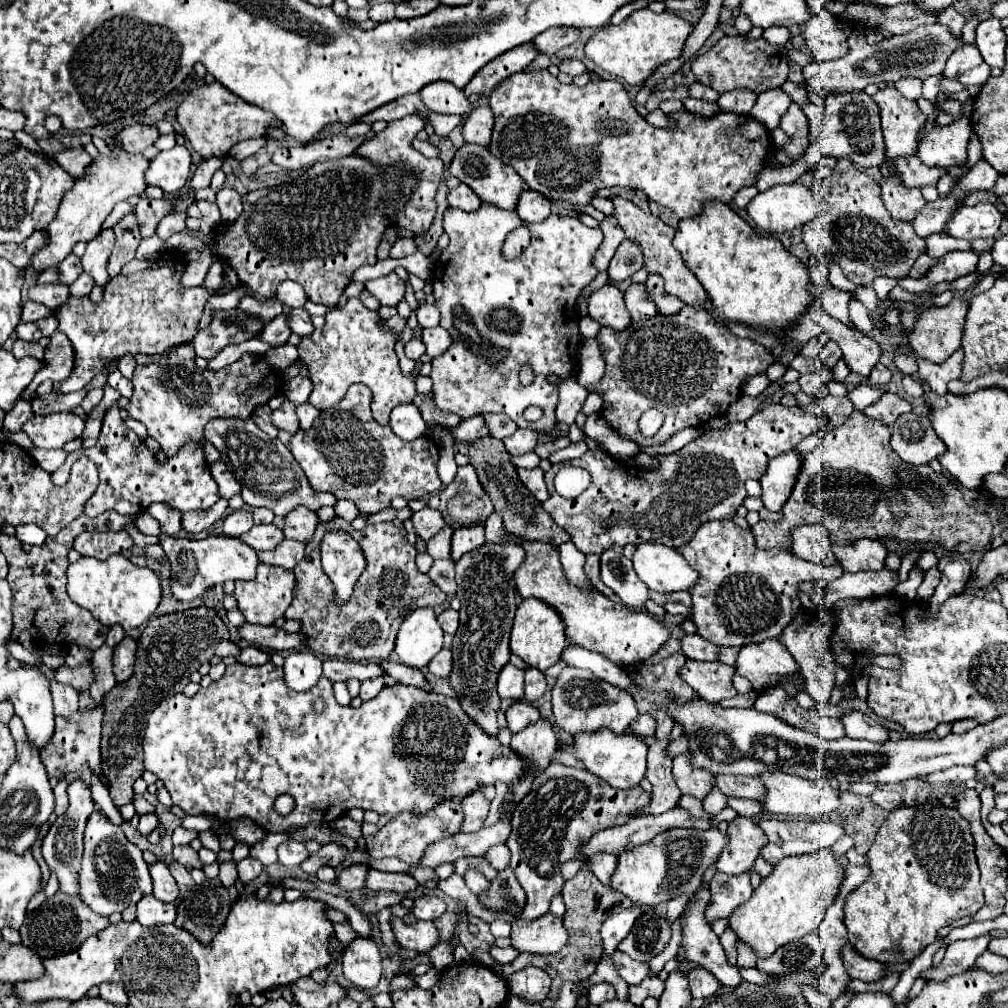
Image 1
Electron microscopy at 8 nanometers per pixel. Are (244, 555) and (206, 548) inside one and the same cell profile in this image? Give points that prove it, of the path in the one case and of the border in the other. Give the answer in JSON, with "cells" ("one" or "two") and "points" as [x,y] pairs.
{"cells":"one","points":[[235,545]]}

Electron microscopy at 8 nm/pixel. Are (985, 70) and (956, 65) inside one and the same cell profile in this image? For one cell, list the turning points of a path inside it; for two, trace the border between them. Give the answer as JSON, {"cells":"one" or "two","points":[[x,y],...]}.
{"cells":"two","points":[[958,80],[959,75],[966,73],[968,70],[973,69],[973,67],[978,67],[979,65],[982,65],[984,62]]}

